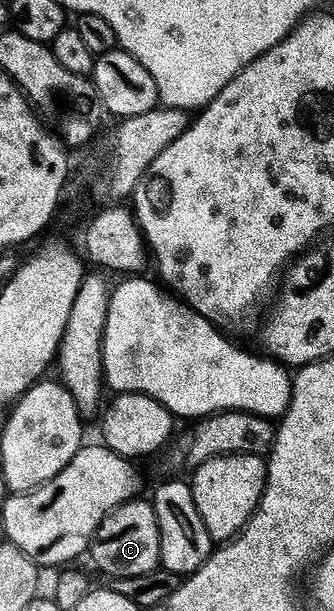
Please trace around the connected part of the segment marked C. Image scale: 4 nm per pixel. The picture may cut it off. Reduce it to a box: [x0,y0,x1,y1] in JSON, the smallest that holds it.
[87,498,161,578]

